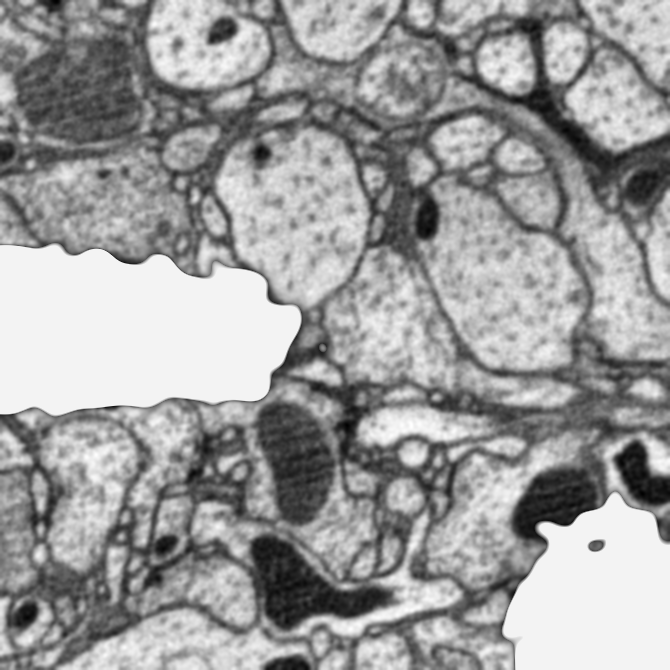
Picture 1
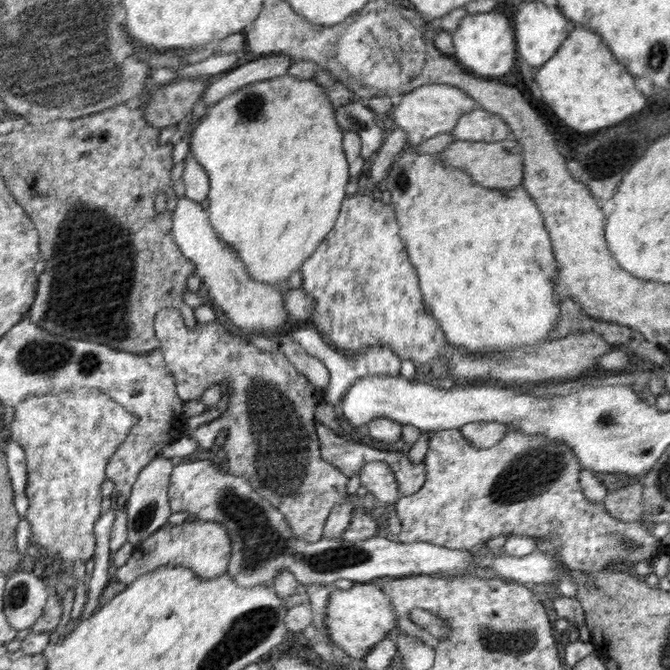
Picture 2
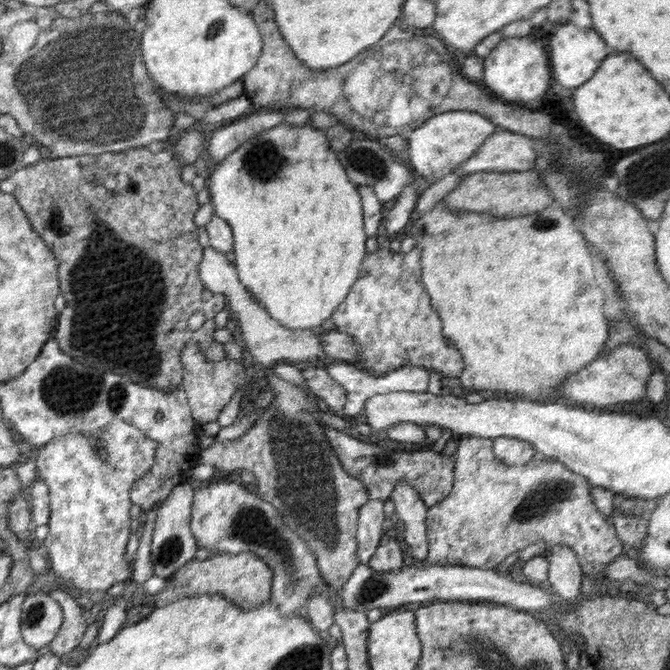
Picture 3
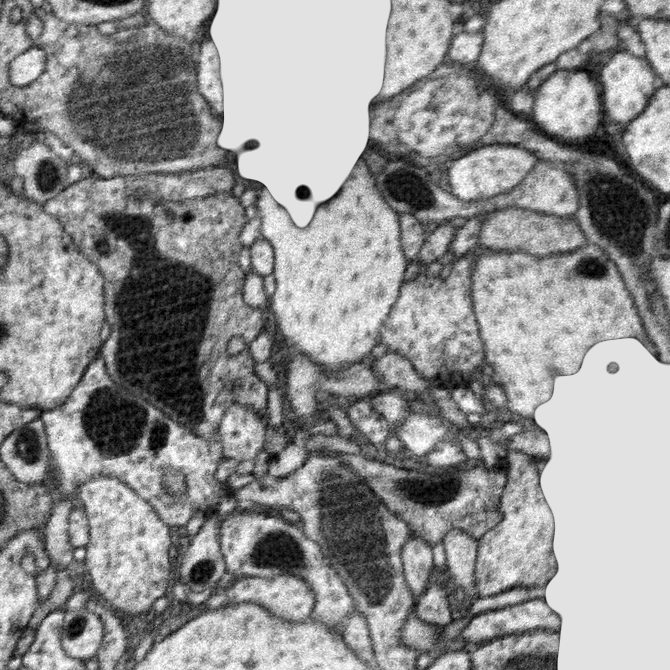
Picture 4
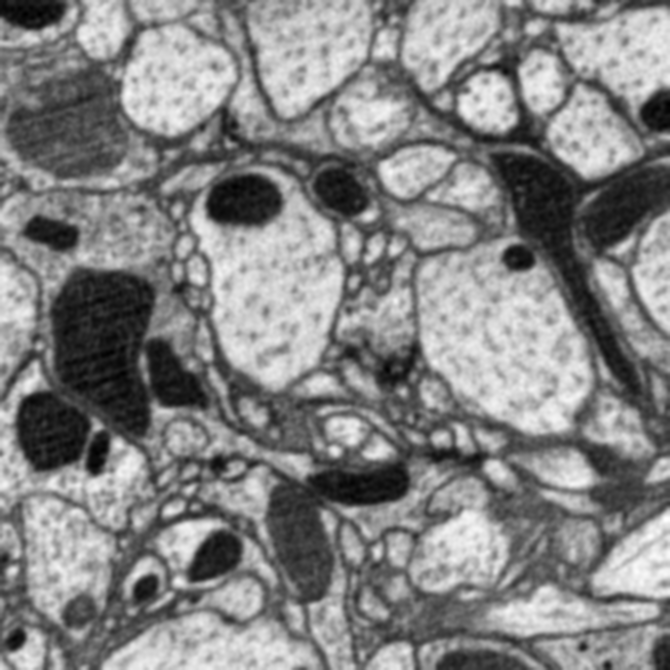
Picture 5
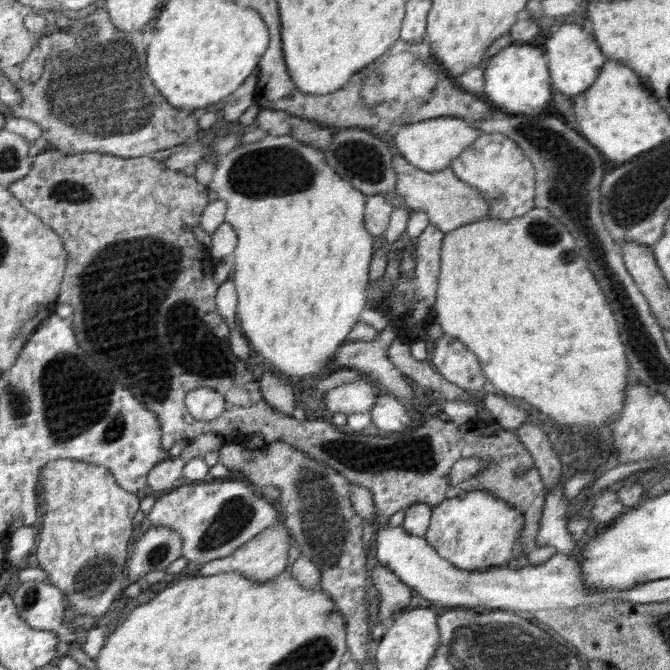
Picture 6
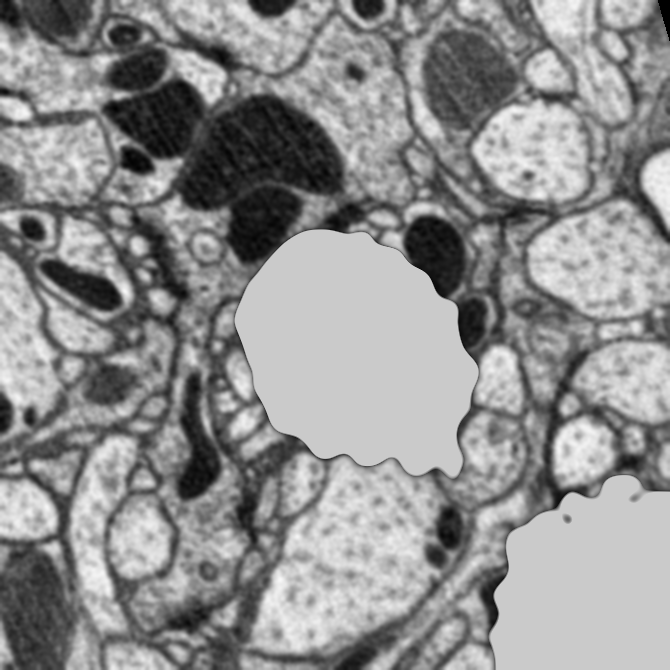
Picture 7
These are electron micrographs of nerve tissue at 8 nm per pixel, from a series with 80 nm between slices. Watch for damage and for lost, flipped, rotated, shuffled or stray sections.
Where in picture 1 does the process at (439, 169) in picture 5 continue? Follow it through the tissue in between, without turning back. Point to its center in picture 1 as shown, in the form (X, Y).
(459, 143)

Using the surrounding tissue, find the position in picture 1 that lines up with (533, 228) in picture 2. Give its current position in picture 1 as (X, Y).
(570, 266)

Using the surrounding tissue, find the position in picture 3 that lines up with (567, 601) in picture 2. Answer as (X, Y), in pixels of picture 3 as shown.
(578, 635)

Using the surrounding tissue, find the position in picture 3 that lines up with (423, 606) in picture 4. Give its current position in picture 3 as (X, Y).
(374, 559)

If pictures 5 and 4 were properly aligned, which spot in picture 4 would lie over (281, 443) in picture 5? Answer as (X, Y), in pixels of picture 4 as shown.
(336, 441)

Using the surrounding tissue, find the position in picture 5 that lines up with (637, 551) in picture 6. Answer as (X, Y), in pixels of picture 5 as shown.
(620, 573)

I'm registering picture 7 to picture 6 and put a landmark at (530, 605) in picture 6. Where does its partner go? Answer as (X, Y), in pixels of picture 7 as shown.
(86, 624)

